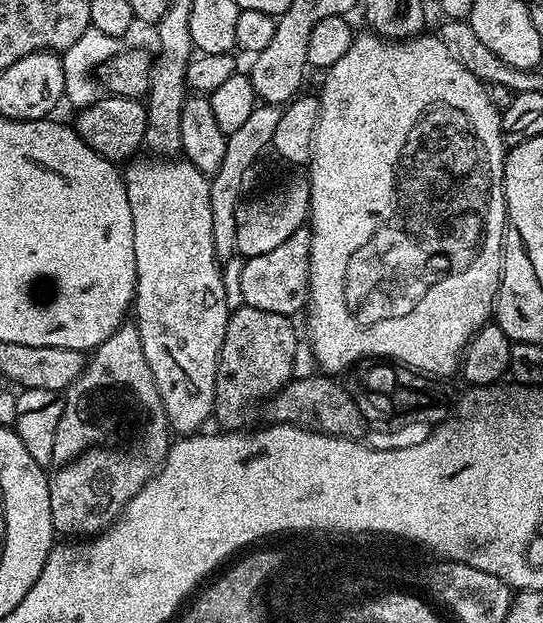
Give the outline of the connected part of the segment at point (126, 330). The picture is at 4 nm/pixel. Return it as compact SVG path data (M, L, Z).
M126 322L111 334L98 348L92 349L91 355L86 359L85 369L71 382L71 386L65 389L65 405L63 406L63 418L59 418L59 430L55 430L55 450L53 451L53 462L49 472L49 493L51 494L51 516L54 531L58 534L69 534L71 538L83 538L96 535L105 531L109 525L116 520L122 510L148 482L154 473L164 463L165 456L171 443L171 434L168 427L168 420L165 416L165 408L162 406L162 399L159 398L159 390L155 386L155 378L151 374L151 366L147 366L147 358L143 358L143 342L139 342L139 330L136 323Z

